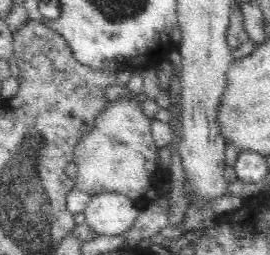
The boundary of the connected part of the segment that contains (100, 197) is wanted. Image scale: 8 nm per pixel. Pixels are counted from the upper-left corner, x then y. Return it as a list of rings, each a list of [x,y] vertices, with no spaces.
[[[103,191],[91,196],[91,201],[85,205],[83,213],[86,223],[101,235],[125,234],[139,217],[139,203],[122,195]]]

